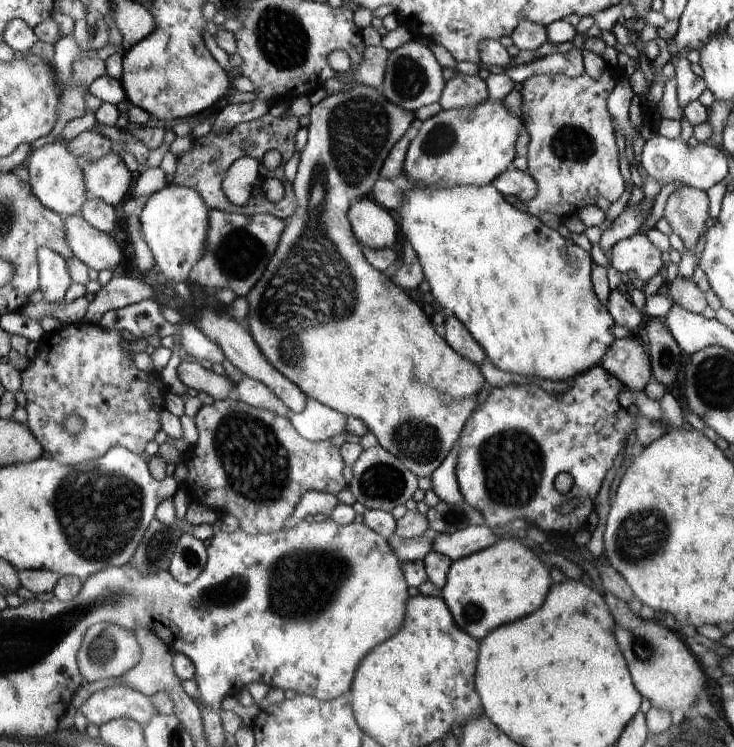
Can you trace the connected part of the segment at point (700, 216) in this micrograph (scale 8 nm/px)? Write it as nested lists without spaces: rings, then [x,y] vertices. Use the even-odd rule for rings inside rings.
[[[682,185],[668,197],[663,217],[672,232],[684,242],[686,251],[697,251],[710,225],[708,195],[694,187]]]

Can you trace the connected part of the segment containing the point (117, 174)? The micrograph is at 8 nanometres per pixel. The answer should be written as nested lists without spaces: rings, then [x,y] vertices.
[[[117,150],[97,161],[80,161],[88,194],[113,207],[123,206],[133,186],[132,173],[118,156]]]

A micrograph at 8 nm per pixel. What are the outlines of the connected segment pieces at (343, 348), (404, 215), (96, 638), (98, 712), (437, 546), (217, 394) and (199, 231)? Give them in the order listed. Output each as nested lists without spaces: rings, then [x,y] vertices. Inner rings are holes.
[[[354,86],[351,90],[340,91],[337,94],[328,95],[317,104],[311,106],[307,126],[308,139],[305,147],[300,153],[297,173],[293,181],[293,191],[297,200],[297,209],[294,216],[287,220],[286,228],[280,237],[274,256],[270,259],[264,269],[262,278],[254,285],[254,288],[245,296],[248,300],[249,310],[246,324],[251,332],[252,338],[261,350],[266,360],[281,372],[288,380],[291,380],[302,392],[320,404],[330,407],[346,417],[354,416],[366,424],[367,432],[372,432],[378,440],[378,444],[390,454],[393,454],[408,470],[411,470],[417,477],[429,477],[432,472],[444,462],[444,459],[454,446],[454,442],[460,438],[462,429],[470,415],[476,410],[477,397],[482,389],[488,386],[486,379],[480,373],[479,366],[470,362],[467,358],[459,355],[446,342],[440,338],[430,322],[430,318],[424,310],[408,295],[408,291],[399,287],[385,272],[376,270],[368,264],[364,253],[360,250],[360,243],[354,236],[350,221],[347,217],[348,209],[354,200],[370,197],[372,186],[379,179],[381,166],[392,147],[404,136],[404,133],[411,127],[415,119],[415,112],[404,110],[392,104],[379,89],[371,86]]]
[[[410,184],[410,190],[404,187],[406,200],[400,210],[400,226],[412,248],[416,251],[418,260],[423,268],[425,279],[429,282],[430,291],[434,298],[440,302],[442,308],[452,310],[458,320],[465,324],[474,340],[485,350],[488,361],[496,368],[520,374],[522,376],[540,378],[540,380],[563,381],[571,380],[575,376],[599,365],[609,346],[616,339],[611,330],[616,326],[610,311],[600,302],[593,291],[591,283],[591,254],[582,249],[572,240],[562,237],[557,230],[552,229],[538,217],[530,213],[523,213],[505,200],[494,186],[449,186],[449,187],[424,187],[422,184]]]
[[[96,623],[83,636],[80,648],[76,651],[79,671],[89,683],[102,678],[121,677],[134,668],[141,659],[141,648],[134,632],[110,623]]]
[[[122,685],[96,691],[79,709],[88,723],[98,727],[122,717],[131,718],[145,727],[159,715],[149,696]]]
[[[470,525],[455,533],[431,533],[431,550],[457,561],[466,555],[474,554],[495,545],[496,534],[487,525]]]
[[[182,360],[177,367],[178,380],[188,388],[196,388],[209,394],[215,401],[228,399],[233,388],[233,382],[223,375],[206,369],[196,360]]]
[[[166,185],[148,197],[139,213],[140,232],[154,256],[155,269],[166,286],[173,288],[177,282],[184,283],[201,259],[208,236],[209,210],[198,192],[182,185]]]

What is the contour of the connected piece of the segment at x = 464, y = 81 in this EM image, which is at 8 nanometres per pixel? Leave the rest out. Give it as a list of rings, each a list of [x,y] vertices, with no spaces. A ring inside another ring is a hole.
[[[459,73],[445,82],[438,104],[442,111],[478,106],[489,98],[489,90],[484,79],[478,75]]]

